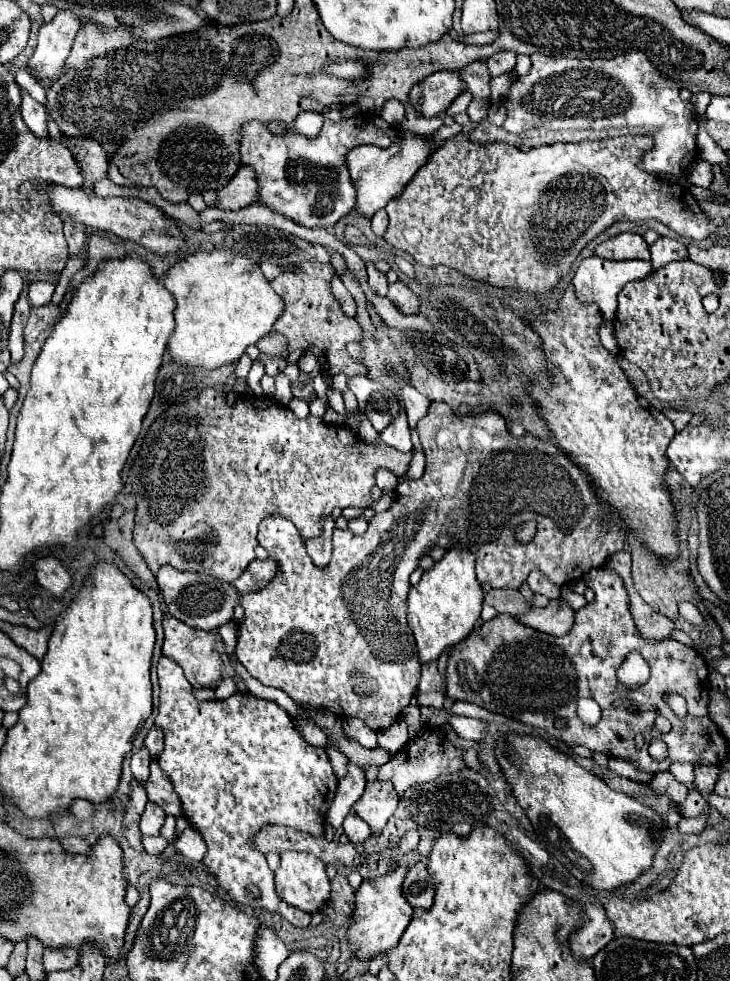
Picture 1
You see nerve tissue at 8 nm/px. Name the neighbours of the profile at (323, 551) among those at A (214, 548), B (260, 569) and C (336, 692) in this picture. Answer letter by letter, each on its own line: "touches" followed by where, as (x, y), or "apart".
A: touches (320, 532)
B: apart
C: touches (312, 558)

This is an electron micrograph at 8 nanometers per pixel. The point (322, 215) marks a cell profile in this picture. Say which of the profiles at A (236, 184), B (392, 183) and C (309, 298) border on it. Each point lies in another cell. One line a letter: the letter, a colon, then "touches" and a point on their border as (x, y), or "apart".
A: touches (256, 179)
B: touches (348, 166)
C: apart

